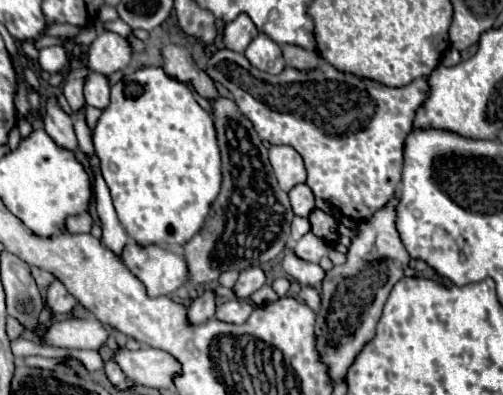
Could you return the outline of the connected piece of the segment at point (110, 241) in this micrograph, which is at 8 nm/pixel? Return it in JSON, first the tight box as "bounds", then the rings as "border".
{"bounds":[90,167,128,257],"border":[[[90,167],[90,169],[92,169],[92,175],[94,175],[94,183],[92,183],[94,203],[96,203],[96,211],[98,211],[100,225],[102,225],[100,243],[106,249],[110,249],[114,255],[122,257],[122,249],[128,243],[128,235],[118,221],[116,209],[112,205],[112,195],[110,195],[110,189],[108,189],[104,177],[100,175],[100,171],[96,167]]]}

